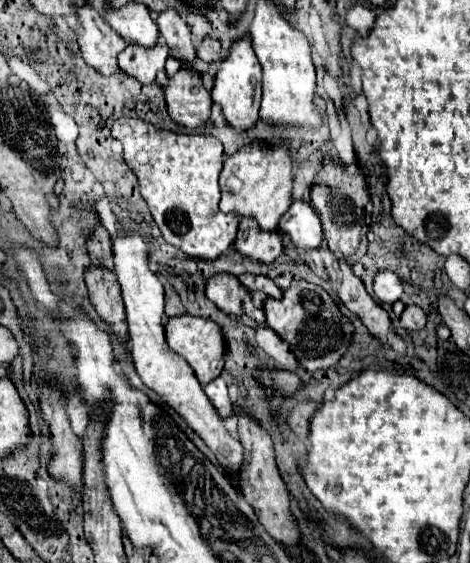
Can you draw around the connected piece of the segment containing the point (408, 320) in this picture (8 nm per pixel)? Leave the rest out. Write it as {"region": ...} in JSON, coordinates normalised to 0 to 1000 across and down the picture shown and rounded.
{"region":[[[870,540],[866,547],[862,547],[862,554],[853,558],[853,579],[866,586],[866,590],[874,590],[874,586],[900,586],[904,583],[904,572],[909,572],[909,558],[891,547],[891,544],[883,544],[883,540]]]}

